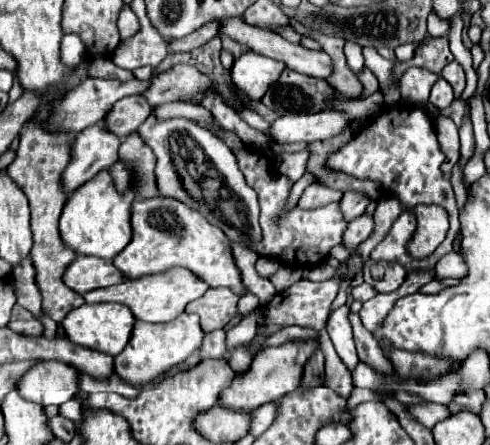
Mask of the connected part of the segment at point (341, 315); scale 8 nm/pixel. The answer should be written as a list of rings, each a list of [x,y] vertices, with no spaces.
[[[342,305],[338,309],[334,309],[328,317],[328,335],[336,347],[338,357],[342,359],[342,363],[348,369],[354,369],[354,365],[358,365],[358,355],[356,355],[356,347],[354,347],[354,339],[352,339],[352,327],[348,321],[348,305]]]

